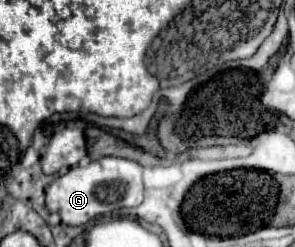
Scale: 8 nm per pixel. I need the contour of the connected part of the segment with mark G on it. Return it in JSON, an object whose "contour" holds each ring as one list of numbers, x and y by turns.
{"contour":[[87,155,77,166,71,167,67,174,55,178,47,186,47,210,57,212,61,216,61,222,69,226,85,224,91,218,111,210,139,206,143,200,143,166,139,162,115,156,90,161]]}

